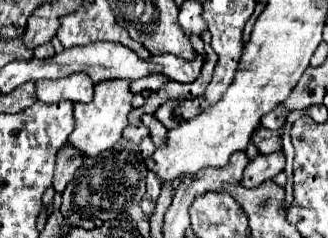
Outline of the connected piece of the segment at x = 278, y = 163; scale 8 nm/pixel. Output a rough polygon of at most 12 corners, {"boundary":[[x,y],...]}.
{"boundary":[[284,153],[258,155],[240,185],[258,187],[284,171]]}

